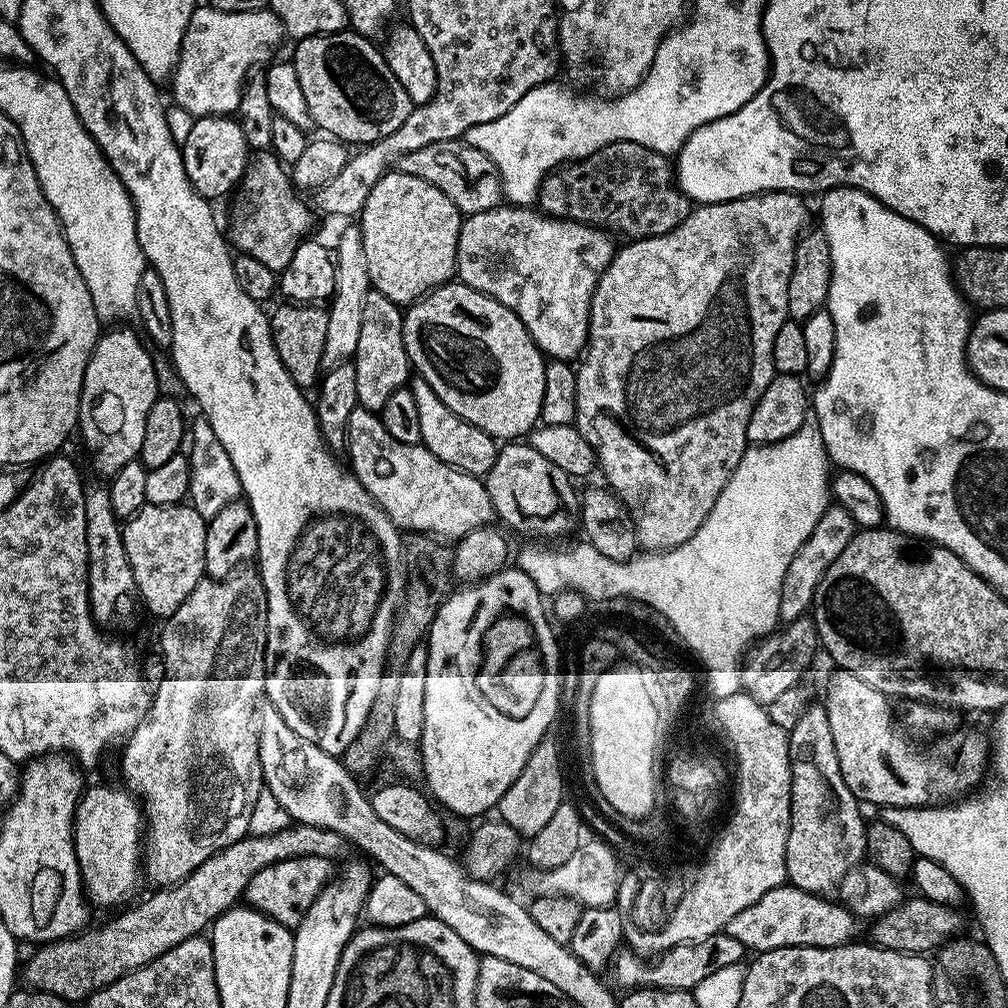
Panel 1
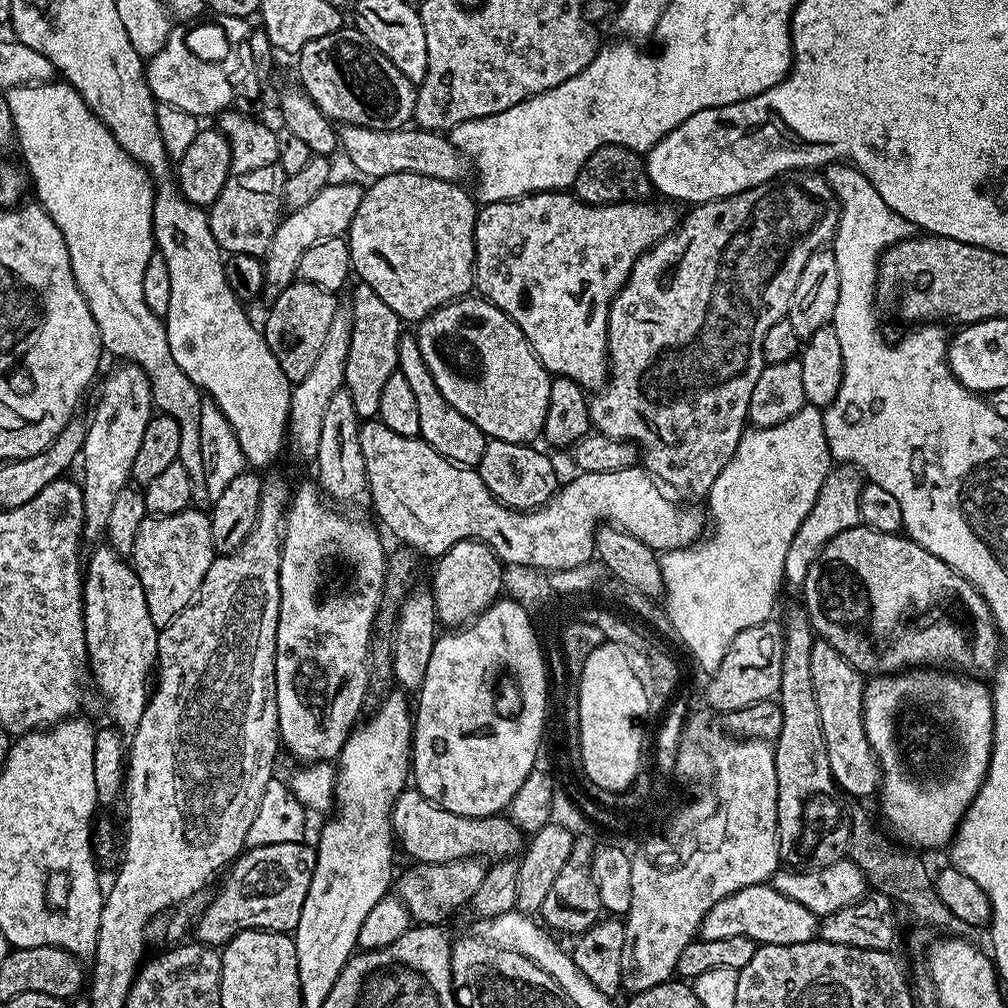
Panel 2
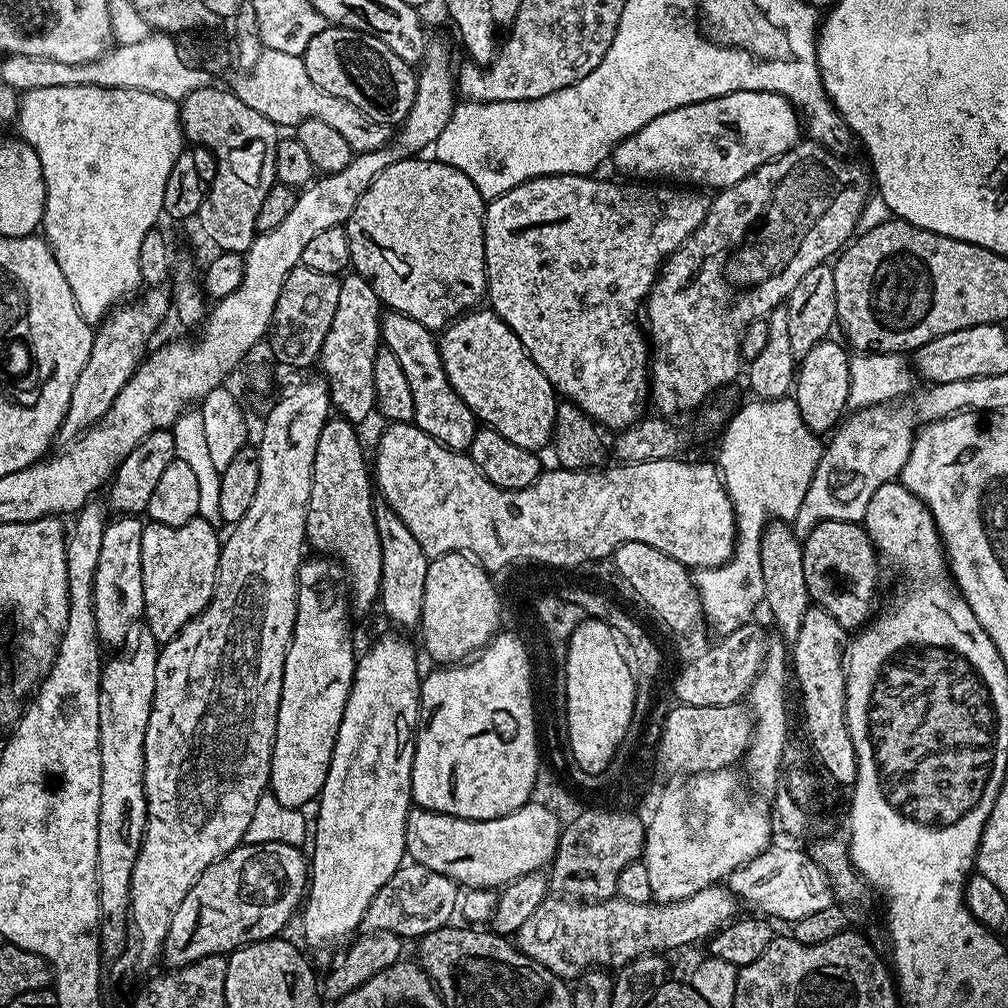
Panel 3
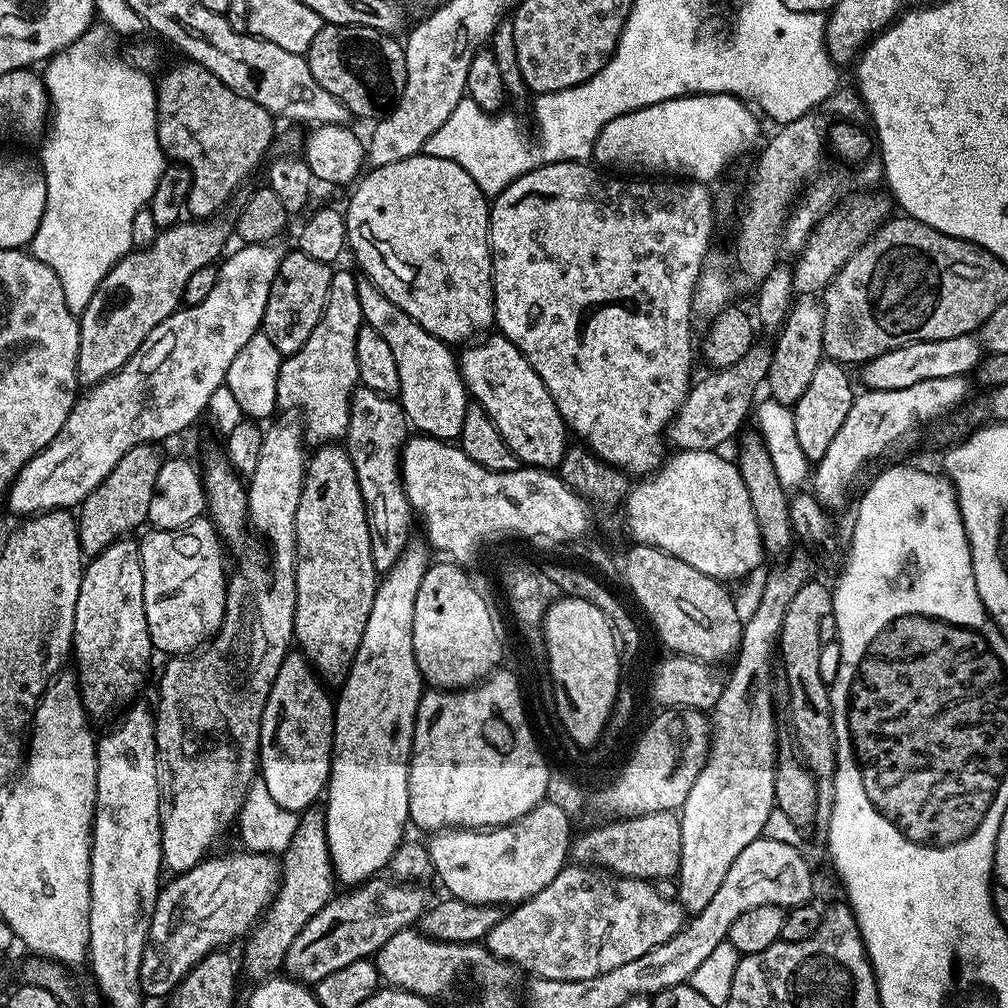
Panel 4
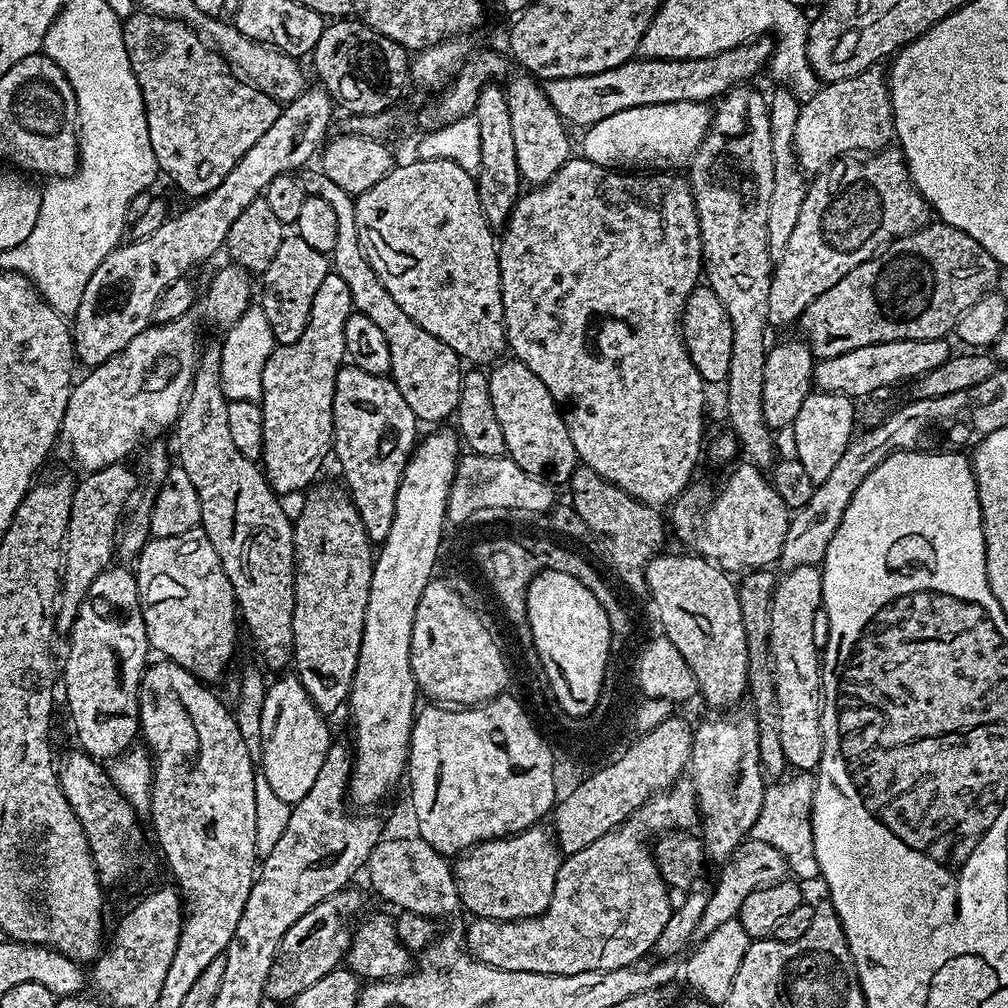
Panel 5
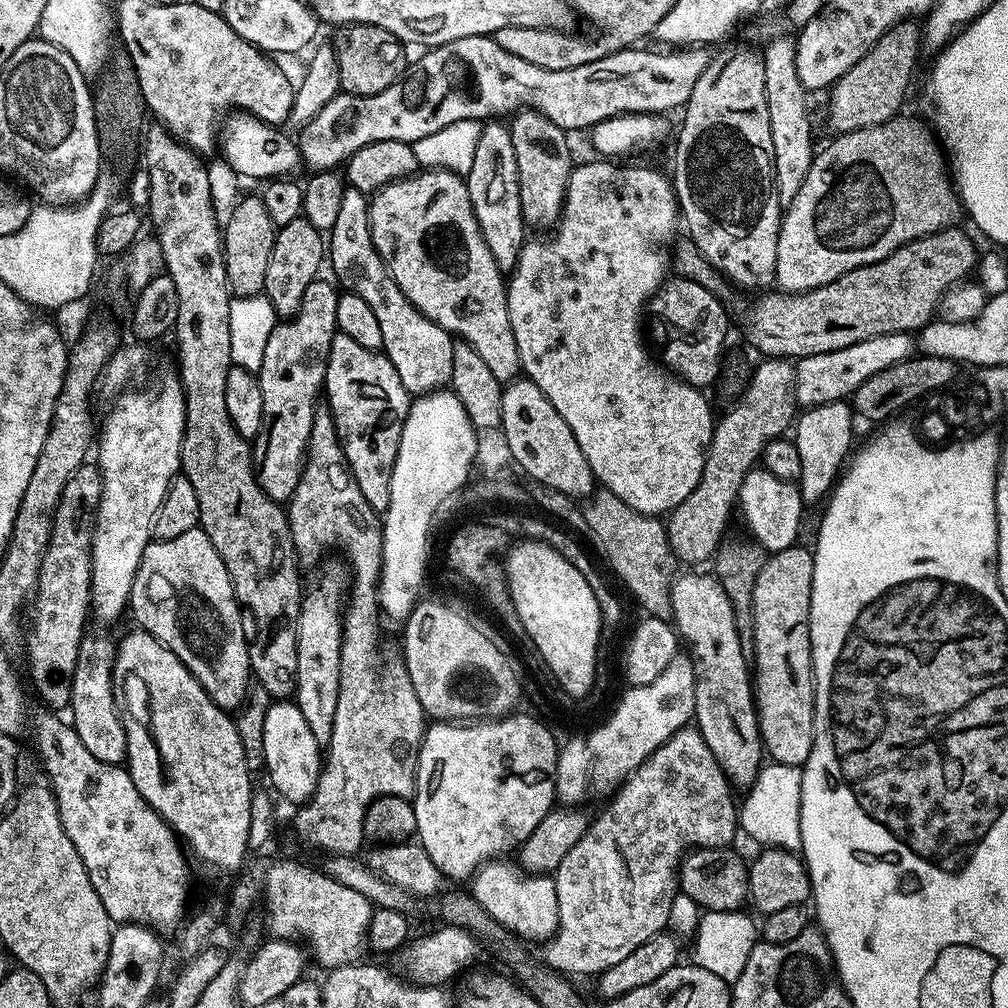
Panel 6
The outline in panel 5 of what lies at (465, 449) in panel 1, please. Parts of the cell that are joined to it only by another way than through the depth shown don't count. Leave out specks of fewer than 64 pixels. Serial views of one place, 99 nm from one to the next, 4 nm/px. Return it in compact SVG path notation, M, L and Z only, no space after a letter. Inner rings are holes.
M312 167L302 168L297 175L297 180L308 195L321 196L326 202L330 202L330 207L338 218L338 234L330 253L330 264L346 281L346 286L350 286L353 309L366 314L366 318L371 318L382 330L382 334L386 334L386 346L390 346L390 366L392 367L390 379L398 386L402 398L406 398L406 406L410 406L417 421L444 420L447 416L449 419L458 406L462 375L460 357L454 354L454 350L450 350L450 346L446 346L446 342L422 330L422 326L418 326L418 322L409 318L402 310L402 306L398 306L398 302L390 298L386 286L382 286L374 266L370 266L358 242L355 199L346 190L342 190L342 186L330 182L330 178L326 178L319 167Z

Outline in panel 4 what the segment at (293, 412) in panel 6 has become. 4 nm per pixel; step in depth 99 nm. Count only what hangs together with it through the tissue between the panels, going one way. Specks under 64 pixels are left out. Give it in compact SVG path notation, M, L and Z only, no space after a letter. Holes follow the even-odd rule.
M333 271L328 305L324 308L318 326L314 326L314 334L310 334L310 338L306 338L306 346L302 346L302 350L298 350L293 356L283 357L278 374L276 403L284 410L301 408L304 411L304 416L302 415L304 439L312 446L340 442L347 437L352 394L360 384L356 339L358 330L365 327L365 323L362 305L358 302L358 286L356 285L358 276L355 271L353 272Z

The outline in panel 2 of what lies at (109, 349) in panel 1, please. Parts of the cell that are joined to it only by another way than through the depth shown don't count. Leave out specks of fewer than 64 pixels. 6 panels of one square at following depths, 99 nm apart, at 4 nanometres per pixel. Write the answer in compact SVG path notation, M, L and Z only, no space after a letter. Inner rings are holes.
M131 362L123 365L117 372L109 374L100 393L96 396L96 405L92 408L92 421L87 421L84 430L84 445L82 447L82 464L84 460L84 480L80 484L82 490L82 510L84 511L83 539L96 540L104 536L106 518L110 518L110 509L115 495L120 488L125 487L132 475L134 458L138 458L138 450L142 446L142 438L146 434L146 426L154 415L152 399L152 384L148 376L137 364Z

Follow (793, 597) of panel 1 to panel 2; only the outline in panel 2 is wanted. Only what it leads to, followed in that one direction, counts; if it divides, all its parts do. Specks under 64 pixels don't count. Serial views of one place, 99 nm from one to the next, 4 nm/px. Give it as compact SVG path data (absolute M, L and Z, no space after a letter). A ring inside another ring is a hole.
M852 470L840 471L844 472L830 471L824 481L821 482L821 489L818 490L817 500L814 502L813 508L808 516L802 520L797 533L794 534L793 541L790 542L789 550L786 553L783 577L783 583L787 587L796 588L796 590L803 589L804 579L810 566L820 557L821 550L827 546L830 538L842 534L842 530L850 530L861 523L861 477Z

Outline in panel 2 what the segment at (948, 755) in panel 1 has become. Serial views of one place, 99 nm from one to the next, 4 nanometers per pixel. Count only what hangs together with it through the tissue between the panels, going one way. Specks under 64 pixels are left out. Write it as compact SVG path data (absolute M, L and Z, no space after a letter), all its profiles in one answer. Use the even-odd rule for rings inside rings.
M817 639L810 650L810 678L814 678L814 692L818 698L818 715L822 717L822 736L826 738L826 754L830 754L830 768L836 779L837 789L852 796L877 795L880 787L880 761L872 752L864 729L864 689L866 680L849 660L842 658L834 646Z

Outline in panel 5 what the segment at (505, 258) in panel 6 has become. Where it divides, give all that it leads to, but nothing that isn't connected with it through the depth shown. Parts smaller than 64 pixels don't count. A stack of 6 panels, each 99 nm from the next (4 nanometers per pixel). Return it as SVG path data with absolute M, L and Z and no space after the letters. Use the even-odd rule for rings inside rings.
M490 82L480 89L473 112L474 126L479 130L480 170L475 173L478 198L493 229L503 229L512 208L522 195L522 179L517 166L514 134L511 133L509 102L505 89Z

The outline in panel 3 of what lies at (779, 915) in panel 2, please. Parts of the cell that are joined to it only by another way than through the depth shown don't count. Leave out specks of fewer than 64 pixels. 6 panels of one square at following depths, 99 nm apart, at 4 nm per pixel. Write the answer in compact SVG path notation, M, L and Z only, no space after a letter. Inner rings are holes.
M724 886L707 888L686 900L679 900L677 904L635 904L619 898L595 902L549 898L538 906L538 910L534 910L534 914L530 914L530 918L526 918L526 922L522 922L522 926L514 933L514 943L531 960L546 966L546 970L550 970L561 980L572 982L589 969L619 970L640 956L663 953L663 948L684 948L695 940L707 941L733 919L732 907L735 904L738 904L737 897Z

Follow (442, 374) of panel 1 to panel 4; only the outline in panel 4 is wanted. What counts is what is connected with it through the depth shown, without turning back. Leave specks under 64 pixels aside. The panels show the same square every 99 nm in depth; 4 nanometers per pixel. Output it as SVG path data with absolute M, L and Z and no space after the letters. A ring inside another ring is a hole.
M492 335L484 338L489 340L469 343L463 349L465 352L459 353L460 377L464 379L464 387L469 397L488 411L502 438L506 438L506 446L510 446L521 465L559 469L564 451L570 446L570 432L560 417L558 406L554 406L550 390L546 390L542 378L538 378L518 346L505 336Z

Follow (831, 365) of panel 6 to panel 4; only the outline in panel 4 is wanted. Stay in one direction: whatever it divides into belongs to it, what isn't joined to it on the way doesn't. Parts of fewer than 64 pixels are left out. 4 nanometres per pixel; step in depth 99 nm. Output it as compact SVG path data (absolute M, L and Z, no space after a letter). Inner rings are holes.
M975 335L941 340L919 340L901 348L892 348L886 354L869 360L859 369L863 387L868 390L902 390L926 378L950 378L975 373L982 359L982 345Z

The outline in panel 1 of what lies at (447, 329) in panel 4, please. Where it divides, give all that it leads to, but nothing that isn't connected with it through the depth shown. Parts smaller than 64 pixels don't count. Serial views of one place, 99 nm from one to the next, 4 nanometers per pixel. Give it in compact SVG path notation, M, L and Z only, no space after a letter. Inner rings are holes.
M390 170L374 184L366 206L358 217L363 236L363 249L371 287L398 305L415 303L428 291L447 283L456 267L457 242L463 224L462 213L441 187L435 186L420 174Z

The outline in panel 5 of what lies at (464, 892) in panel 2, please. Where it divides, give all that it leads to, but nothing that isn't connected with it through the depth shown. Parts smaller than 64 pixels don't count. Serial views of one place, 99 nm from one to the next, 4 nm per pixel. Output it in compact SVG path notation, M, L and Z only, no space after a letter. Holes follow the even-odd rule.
M353 890L337 892L331 900L318 902L314 910L302 914L282 938L274 954L274 966L270 966L268 981L264 987L265 997L271 1000L291 1002L302 990L314 986L318 978L326 978L335 968L345 963L348 949L352 946L353 925L348 925L348 915L360 908L360 896Z

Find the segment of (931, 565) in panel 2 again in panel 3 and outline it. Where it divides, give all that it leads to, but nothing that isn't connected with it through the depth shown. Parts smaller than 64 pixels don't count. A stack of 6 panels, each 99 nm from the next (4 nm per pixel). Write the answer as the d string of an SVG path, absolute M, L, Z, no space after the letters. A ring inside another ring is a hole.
M827 520L816 524L814 530L803 537L802 547L809 601L815 607L826 610L840 628L863 628L872 619L877 607L876 583L880 580L881 564L867 530L862 526L850 526L847 520Z

